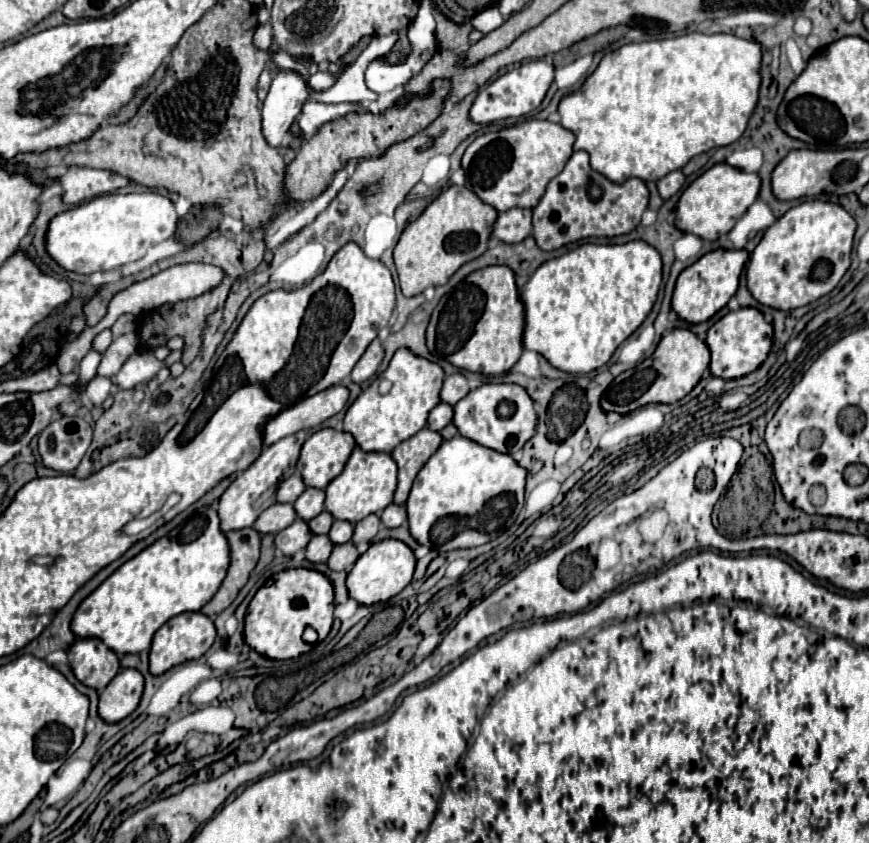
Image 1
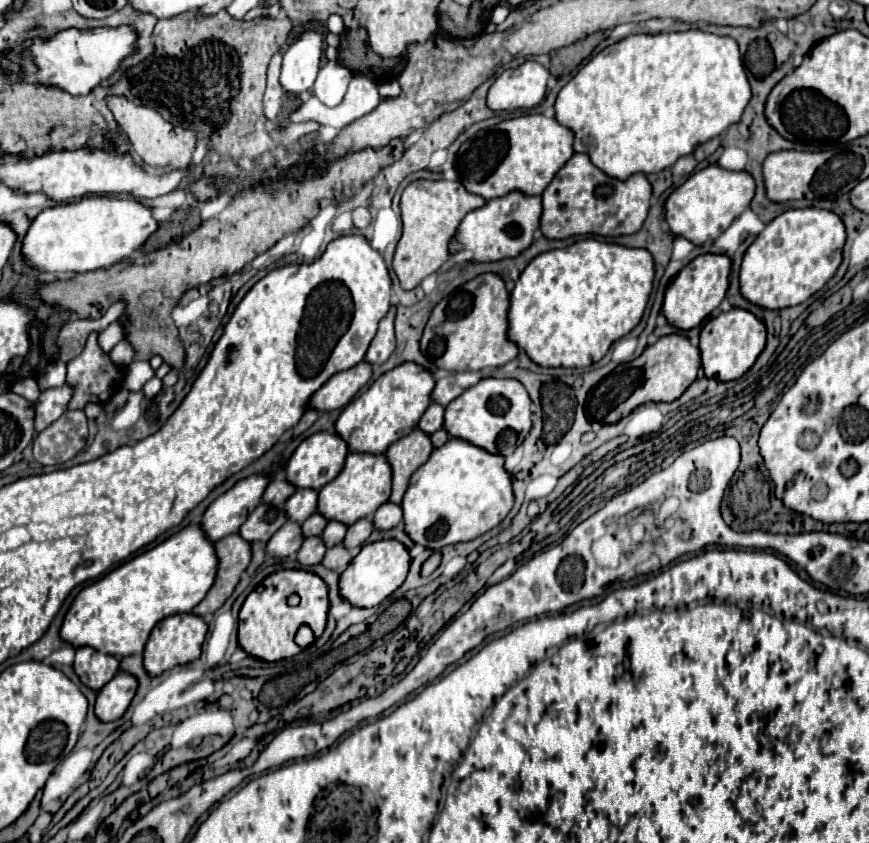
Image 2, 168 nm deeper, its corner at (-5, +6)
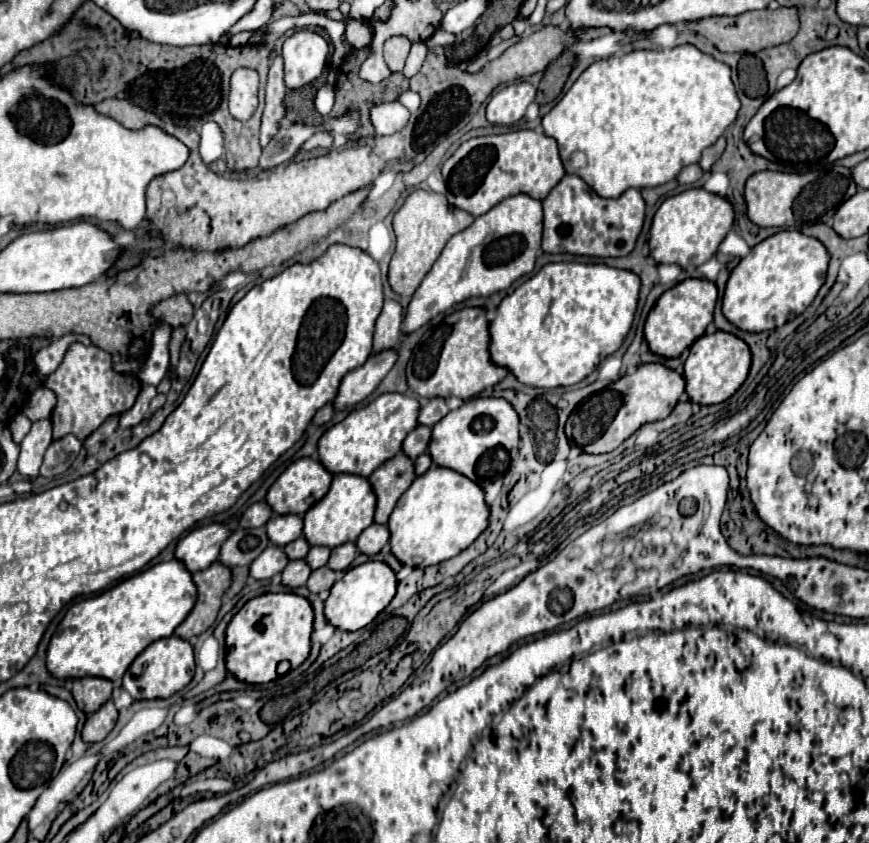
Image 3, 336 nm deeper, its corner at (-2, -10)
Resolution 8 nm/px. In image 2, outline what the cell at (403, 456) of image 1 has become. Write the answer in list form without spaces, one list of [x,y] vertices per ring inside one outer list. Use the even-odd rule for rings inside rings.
[[[419,428],[391,444],[391,448],[385,452],[385,458],[393,472],[393,490],[389,502],[399,504],[403,500],[409,478],[421,464],[427,462],[431,450],[433,446],[429,436],[425,432],[419,432]]]

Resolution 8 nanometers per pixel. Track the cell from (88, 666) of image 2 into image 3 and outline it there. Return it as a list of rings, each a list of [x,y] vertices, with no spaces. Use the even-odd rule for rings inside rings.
[[[96,676],[74,678],[72,696],[74,696],[74,700],[76,700],[80,710],[84,710],[86,714],[92,714],[106,700],[110,700],[110,696],[112,696],[112,682],[108,678],[96,678]]]

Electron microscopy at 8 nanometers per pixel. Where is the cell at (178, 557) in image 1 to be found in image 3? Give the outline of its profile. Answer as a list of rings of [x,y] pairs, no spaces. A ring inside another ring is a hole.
[[[168,560],[158,562],[144,572],[138,572],[120,584],[96,594],[92,598],[84,598],[70,606],[64,620],[58,624],[56,634],[50,640],[46,666],[52,676],[56,678],[84,678],[84,676],[100,676],[112,682],[122,680],[128,666],[134,658],[152,642],[160,638],[172,636],[180,620],[192,612],[192,604],[196,604],[196,584],[192,584],[192,572],[184,566],[182,560]]]

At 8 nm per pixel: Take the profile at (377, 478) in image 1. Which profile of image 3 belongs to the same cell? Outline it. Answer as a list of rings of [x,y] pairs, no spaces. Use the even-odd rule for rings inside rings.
[[[336,474],[328,494],[304,514],[304,538],[310,546],[336,548],[344,542],[354,542],[362,530],[374,522],[376,494],[368,478],[356,474]]]

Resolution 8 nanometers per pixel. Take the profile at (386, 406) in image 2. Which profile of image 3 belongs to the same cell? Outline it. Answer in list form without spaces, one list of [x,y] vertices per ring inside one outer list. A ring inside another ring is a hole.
[[[388,392],[378,396],[374,402],[352,410],[342,422],[334,424],[330,430],[324,432],[318,442],[320,462],[332,474],[348,472],[368,478],[380,464],[384,464],[402,450],[402,442],[408,432],[418,426],[418,412],[420,404],[412,396],[400,392]]]

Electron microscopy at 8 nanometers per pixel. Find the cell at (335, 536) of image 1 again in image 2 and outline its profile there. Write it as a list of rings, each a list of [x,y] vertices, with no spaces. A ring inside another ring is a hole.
[[[327,522],[325,530],[321,532],[321,540],[323,540],[325,548],[333,548],[333,546],[341,544],[345,532],[347,532],[347,528],[343,524],[339,524],[339,522]]]

